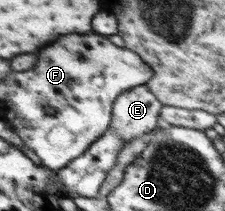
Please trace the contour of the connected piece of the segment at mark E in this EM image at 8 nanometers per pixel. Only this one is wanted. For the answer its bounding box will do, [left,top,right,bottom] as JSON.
[109,87,163,142]

